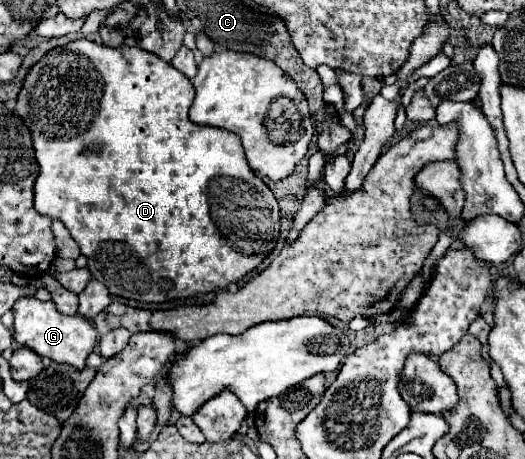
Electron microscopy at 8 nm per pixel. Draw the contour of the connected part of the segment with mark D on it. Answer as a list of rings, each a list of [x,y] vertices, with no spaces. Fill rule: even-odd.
[[[76,40],[66,44],[64,48],[54,48],[28,72],[24,80],[16,104],[16,114],[24,118],[26,126],[30,126],[32,130],[36,160],[40,164],[40,174],[34,186],[34,206],[40,214],[64,222],[64,226],[70,230],[72,238],[80,246],[80,252],[88,258],[90,274],[100,280],[112,296],[160,304],[168,300],[188,300],[200,294],[226,290],[230,284],[236,284],[244,276],[252,274],[264,262],[264,258],[272,254],[280,238],[280,206],[272,190],[248,166],[244,150],[240,146],[240,138],[220,128],[196,126],[194,122],[190,122],[188,110],[192,106],[192,100],[192,82],[186,80],[184,74],[174,70],[174,66],[170,66],[168,62],[136,46],[110,50],[108,46],[90,40]]]

